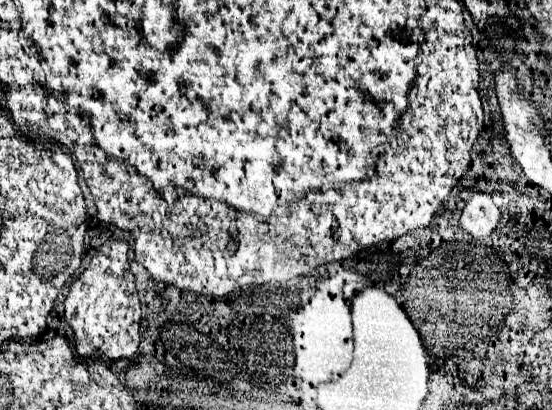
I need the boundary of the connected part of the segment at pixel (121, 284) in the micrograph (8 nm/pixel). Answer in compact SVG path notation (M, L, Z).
M109 240L103 244L65 298L65 320L75 334L79 358L107 356L109 360L121 360L137 352L142 313L127 252L129 246L125 240Z

